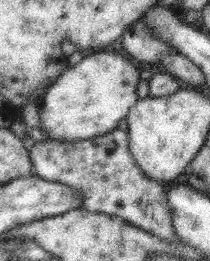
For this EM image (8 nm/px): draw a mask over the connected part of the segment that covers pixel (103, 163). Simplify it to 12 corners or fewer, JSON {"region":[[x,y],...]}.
{"region":[[126,133],[27,149],[33,174],[81,207],[177,242],[167,185],[133,163]]}

